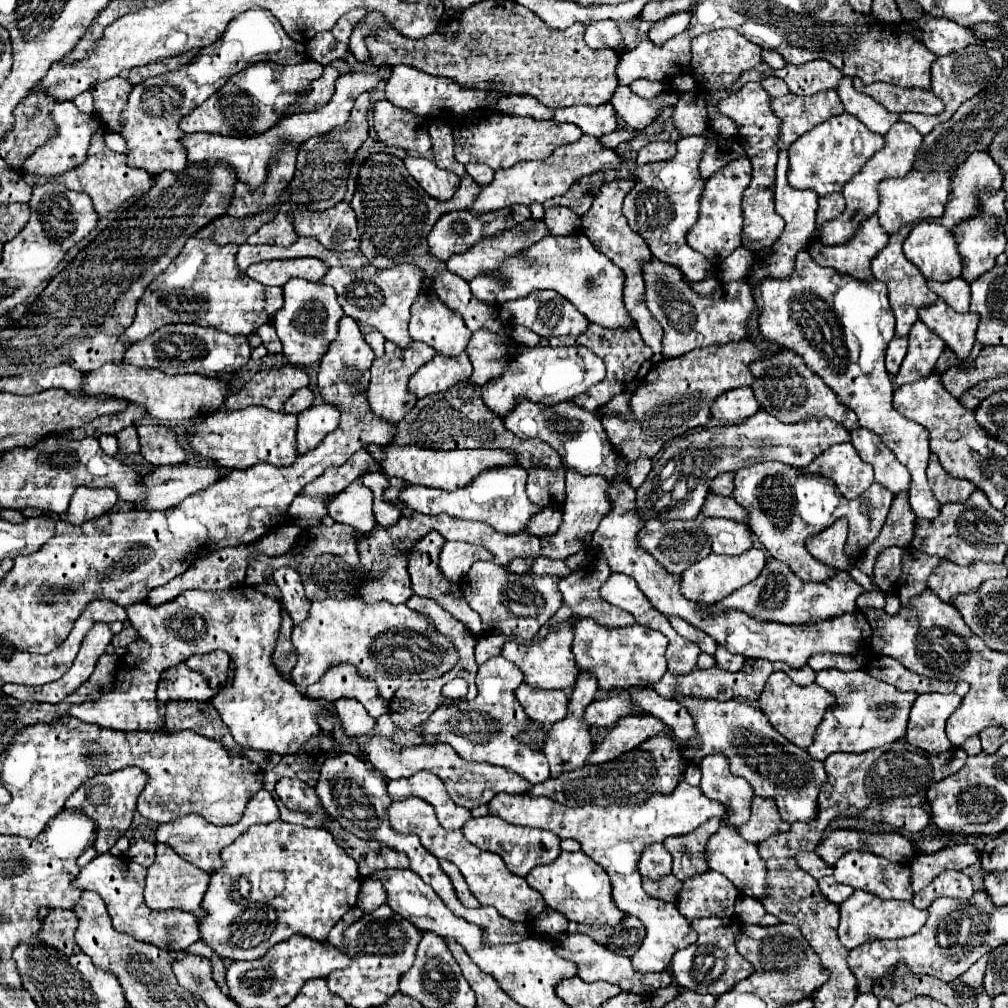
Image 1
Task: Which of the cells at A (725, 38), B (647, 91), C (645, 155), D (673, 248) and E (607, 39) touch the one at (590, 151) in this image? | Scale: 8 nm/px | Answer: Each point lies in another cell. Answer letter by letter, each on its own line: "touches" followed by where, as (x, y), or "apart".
A: apart
B: apart
C: apart
D: touches (621, 157)
E: apart

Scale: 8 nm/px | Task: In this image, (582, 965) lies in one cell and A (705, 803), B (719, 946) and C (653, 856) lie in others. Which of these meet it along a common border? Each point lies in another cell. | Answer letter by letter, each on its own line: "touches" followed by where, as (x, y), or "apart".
A: touches (642, 971)
B: touches (671, 975)
C: apart

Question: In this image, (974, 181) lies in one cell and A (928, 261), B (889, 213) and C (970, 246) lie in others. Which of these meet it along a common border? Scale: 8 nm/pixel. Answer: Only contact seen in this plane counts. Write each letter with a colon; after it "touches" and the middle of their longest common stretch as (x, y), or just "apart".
A: touches (942, 224)
B: touches (947, 198)
C: touches (978, 207)

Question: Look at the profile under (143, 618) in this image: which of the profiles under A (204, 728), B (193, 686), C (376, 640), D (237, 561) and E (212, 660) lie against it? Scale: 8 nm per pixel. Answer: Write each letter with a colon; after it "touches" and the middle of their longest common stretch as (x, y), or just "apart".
A: touches (224, 723)
B: touches (159, 680)
C: touches (294, 683)
D: touches (193, 589)
E: touches (209, 652)

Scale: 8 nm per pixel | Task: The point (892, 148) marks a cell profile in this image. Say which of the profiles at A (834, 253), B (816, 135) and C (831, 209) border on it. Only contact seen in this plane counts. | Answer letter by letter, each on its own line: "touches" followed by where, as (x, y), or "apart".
A: touches (850, 237)
B: touches (865, 162)
C: touches (833, 216)

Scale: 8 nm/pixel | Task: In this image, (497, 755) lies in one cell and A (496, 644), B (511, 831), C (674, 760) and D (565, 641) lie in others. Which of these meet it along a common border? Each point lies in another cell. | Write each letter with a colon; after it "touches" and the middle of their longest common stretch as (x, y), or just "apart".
A: touches (489, 658)
B: apart
C: touches (541, 782)
D: touches (515, 665)

